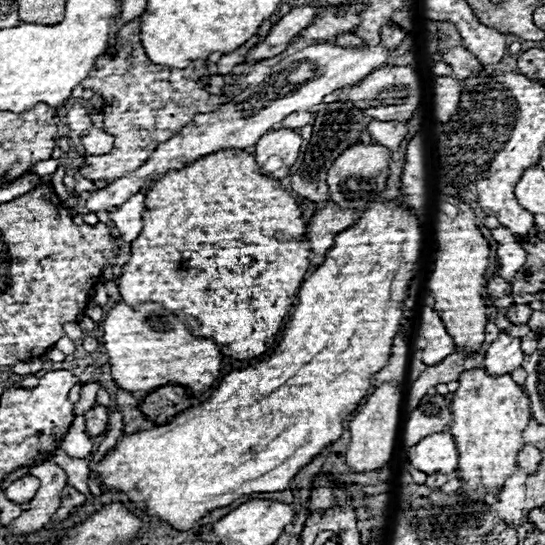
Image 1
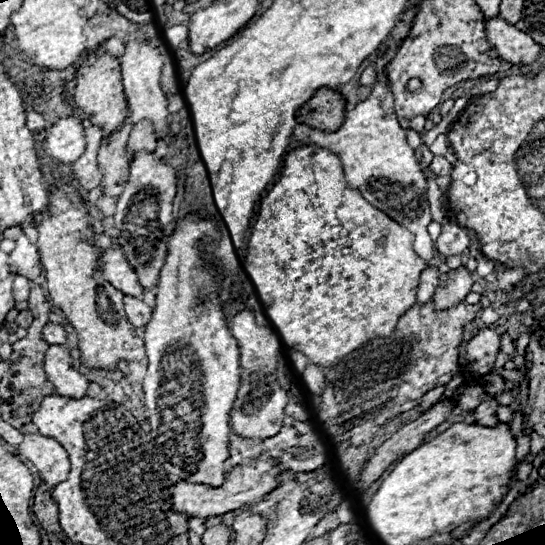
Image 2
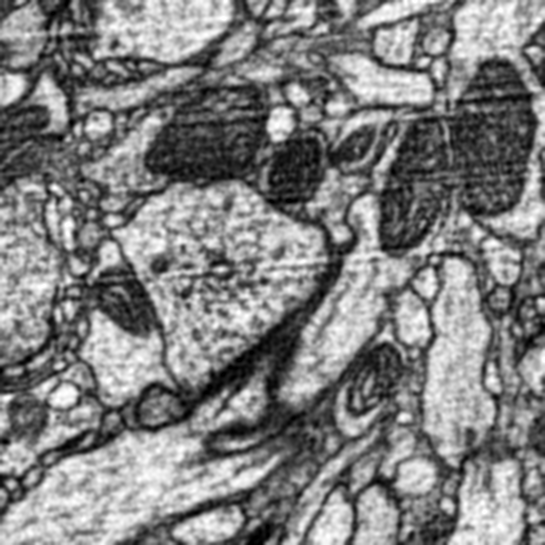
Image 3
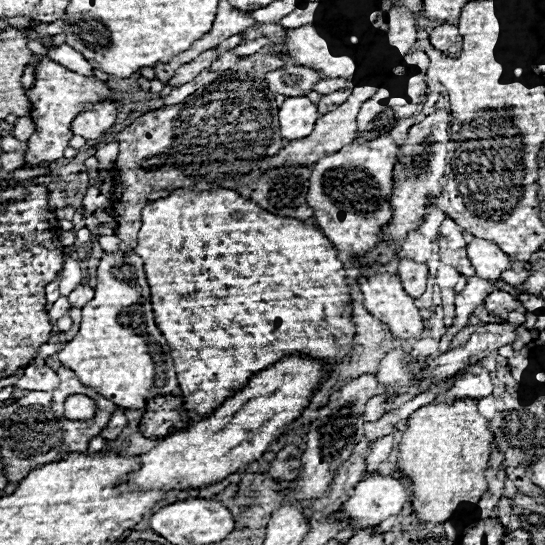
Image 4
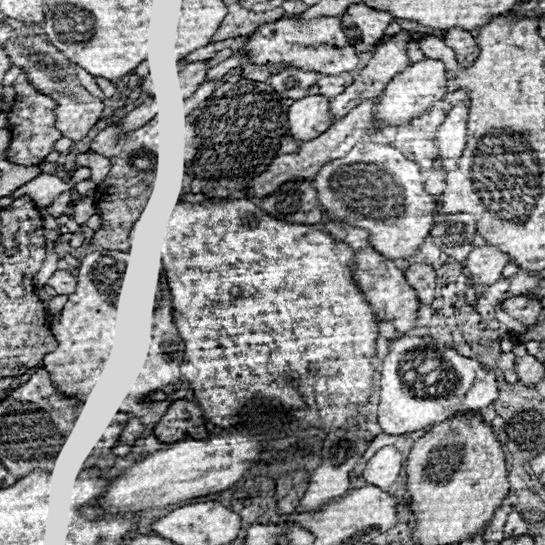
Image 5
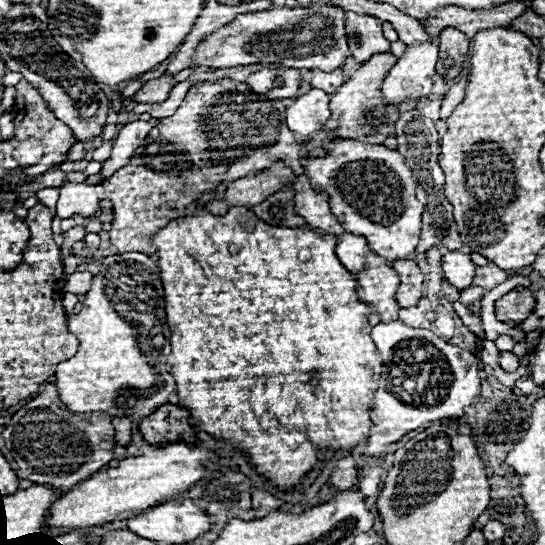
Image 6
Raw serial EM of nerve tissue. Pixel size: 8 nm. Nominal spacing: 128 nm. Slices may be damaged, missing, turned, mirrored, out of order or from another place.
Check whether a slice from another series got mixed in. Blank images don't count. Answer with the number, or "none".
none

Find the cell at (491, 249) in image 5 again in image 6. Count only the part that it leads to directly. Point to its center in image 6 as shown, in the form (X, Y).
(458, 269)

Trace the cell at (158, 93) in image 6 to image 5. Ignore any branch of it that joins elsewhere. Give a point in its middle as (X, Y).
(190, 80)

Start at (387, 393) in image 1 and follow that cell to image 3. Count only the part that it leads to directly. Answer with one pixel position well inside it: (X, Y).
(335, 527)

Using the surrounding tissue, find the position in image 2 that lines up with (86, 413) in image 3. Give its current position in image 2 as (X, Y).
(388, 79)

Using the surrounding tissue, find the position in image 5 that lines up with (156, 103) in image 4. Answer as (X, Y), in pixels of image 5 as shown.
(144, 101)

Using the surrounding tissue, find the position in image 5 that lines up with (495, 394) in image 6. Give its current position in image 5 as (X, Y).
(508, 397)

